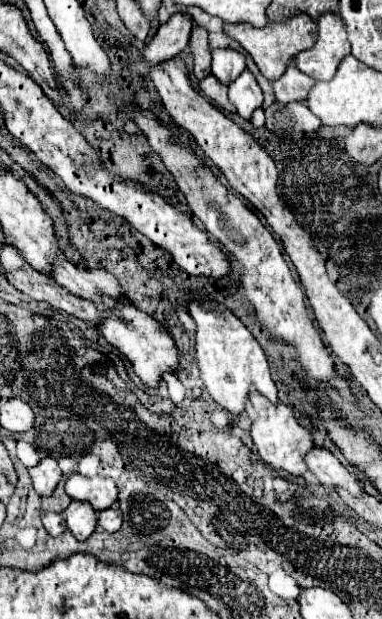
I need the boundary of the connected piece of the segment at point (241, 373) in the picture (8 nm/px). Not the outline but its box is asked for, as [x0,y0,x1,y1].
[189,302,277,416]

